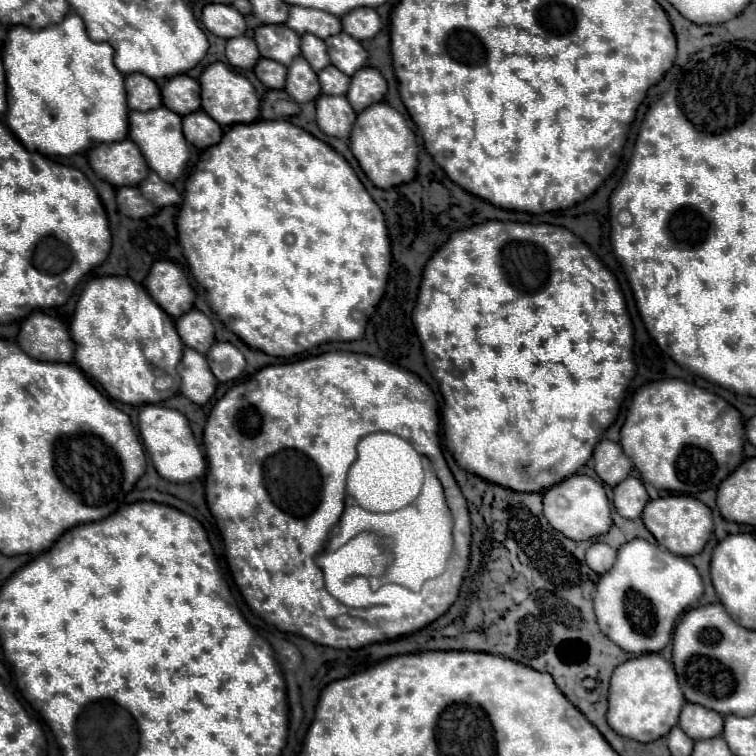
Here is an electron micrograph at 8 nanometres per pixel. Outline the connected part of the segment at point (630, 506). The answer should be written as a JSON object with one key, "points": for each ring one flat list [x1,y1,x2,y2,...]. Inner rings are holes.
{"points":[[627,477,613,489,613,493,615,493,613,505,621,517,625,517,625,519,641,517,643,507,649,501,649,495,637,477]]}

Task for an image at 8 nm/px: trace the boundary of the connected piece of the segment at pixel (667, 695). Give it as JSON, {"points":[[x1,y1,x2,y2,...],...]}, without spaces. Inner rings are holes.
{"points":[[645,653,635,659,621,663,611,677,611,695,609,695,609,713,607,721,611,729,623,737,649,743,659,737,665,737,671,727,679,721,679,711,685,705,681,695,677,675,673,665,663,659,659,653]]}

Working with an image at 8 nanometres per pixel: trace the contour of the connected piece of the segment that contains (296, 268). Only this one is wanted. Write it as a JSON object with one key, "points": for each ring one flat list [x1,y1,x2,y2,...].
{"points":[[255,121,249,125,233,125,221,139,221,143,205,149,199,157,199,163,193,175,187,179,182,193,183,201,177,216,177,232,180,244,185,251,191,273,201,287,205,289,209,307,233,331,243,339,251,349,263,351,275,357,291,357,311,347,329,341,353,341,365,335,367,321,375,313,377,303,381,301,391,269,391,247,385,227,385,217,371,195,365,191,363,183,351,169,351,165,339,155,333,147,319,141,305,129,291,125,289,121]]}

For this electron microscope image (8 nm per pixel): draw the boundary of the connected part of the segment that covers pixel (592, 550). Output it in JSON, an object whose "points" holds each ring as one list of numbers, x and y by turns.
{"points":[[593,543,585,555,587,565,597,573,603,575,605,571,609,571,609,567,613,567,617,559,617,551,613,547,609,547,607,543]]}

